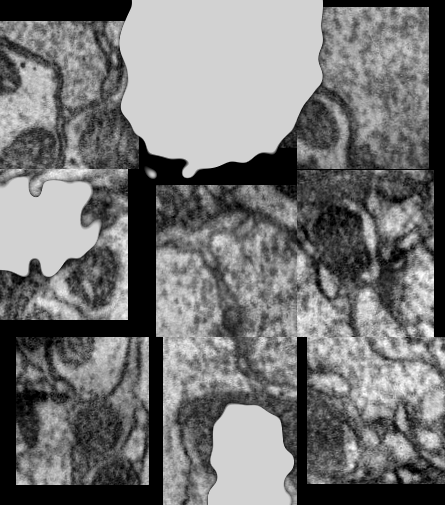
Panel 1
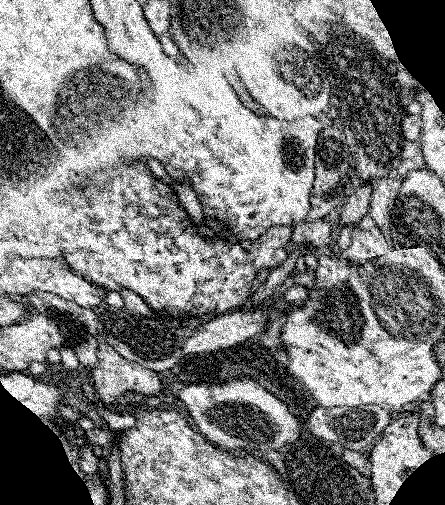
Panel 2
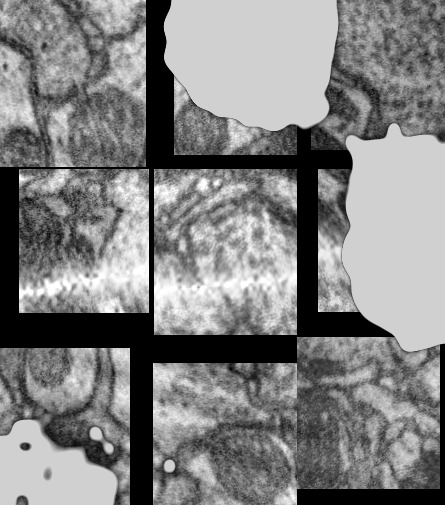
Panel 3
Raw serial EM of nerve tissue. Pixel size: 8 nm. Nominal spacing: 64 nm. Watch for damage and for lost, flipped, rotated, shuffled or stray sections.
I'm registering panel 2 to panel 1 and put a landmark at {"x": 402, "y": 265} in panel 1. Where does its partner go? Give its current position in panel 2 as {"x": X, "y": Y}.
{"x": 78, "y": 338}

